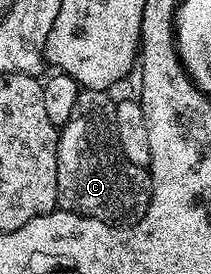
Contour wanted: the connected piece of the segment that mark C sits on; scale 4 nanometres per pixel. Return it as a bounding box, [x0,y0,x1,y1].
[58,88,150,226]

